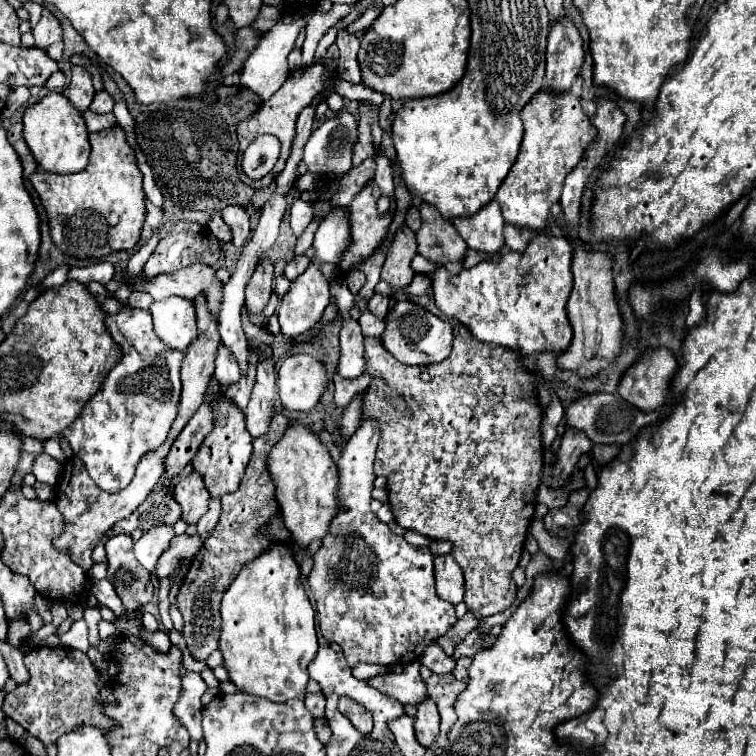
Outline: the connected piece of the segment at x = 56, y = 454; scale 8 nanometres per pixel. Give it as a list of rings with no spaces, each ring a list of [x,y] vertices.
[[[49,439],[49,441],[45,441],[43,445],[45,445],[45,453],[47,453],[47,455],[51,455],[53,459],[57,459],[59,463],[65,463],[67,455],[63,453],[63,449],[61,449],[61,445],[59,445],[57,439]]]

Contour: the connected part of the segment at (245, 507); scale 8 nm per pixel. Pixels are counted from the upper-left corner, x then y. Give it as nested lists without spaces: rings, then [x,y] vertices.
[[[277,413],[271,421],[269,433],[265,437],[253,439],[253,455],[251,455],[251,461],[247,465],[245,477],[239,483],[239,489],[221,497],[223,509],[221,509],[219,523],[215,525],[213,533],[205,539],[199,553],[191,559],[187,575],[179,587],[177,605],[179,605],[179,611],[185,619],[185,627],[181,633],[183,633],[183,639],[187,643],[189,653],[197,661],[207,659],[217,649],[219,629],[213,629],[205,623],[219,623],[221,621],[221,617],[219,617],[221,597],[227,591],[227,587],[231,585],[231,581],[237,577],[241,567],[247,565],[249,561],[253,561],[271,543],[285,543],[285,545],[293,543],[291,533],[281,519],[279,505],[273,497],[273,483],[269,481],[269,475],[265,471],[269,451],[279,441],[279,437],[285,433],[287,425],[289,425],[289,419],[283,417],[281,413]]]

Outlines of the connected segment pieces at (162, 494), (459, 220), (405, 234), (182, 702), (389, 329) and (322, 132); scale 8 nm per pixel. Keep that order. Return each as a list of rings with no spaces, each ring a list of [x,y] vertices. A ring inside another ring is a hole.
[[[167,489],[151,491],[151,495],[143,501],[143,505],[137,507],[135,513],[131,513],[127,519],[121,519],[109,529],[107,537],[117,533],[131,533],[133,529],[153,529],[161,525],[173,525],[181,517],[181,507],[173,499],[173,495],[167,493]]]
[[[493,199],[473,217],[455,217],[453,225],[457,233],[465,239],[467,247],[483,251],[487,255],[495,255],[505,245],[503,239],[503,215],[499,203]]]
[[[407,225],[399,227],[391,237],[391,245],[387,249],[387,259],[381,271],[381,279],[387,281],[395,289],[407,287],[415,275],[411,267],[411,259],[415,257],[415,253],[417,253],[415,233]]]
[[[185,673],[181,679],[181,693],[179,699],[173,707],[173,715],[181,721],[181,725],[185,725],[185,729],[189,731],[191,739],[201,741],[203,739],[203,731],[201,731],[201,695],[205,693],[207,685],[201,679],[199,673]]]
[[[401,299],[393,305],[389,315],[385,317],[385,331],[381,335],[383,347],[405,365],[431,365],[449,357],[451,341],[453,341],[453,325],[449,321],[439,319],[431,311],[419,307],[409,299]]]
[[[341,113],[321,123],[305,145],[303,163],[317,177],[339,179],[351,169],[357,121],[351,113]]]

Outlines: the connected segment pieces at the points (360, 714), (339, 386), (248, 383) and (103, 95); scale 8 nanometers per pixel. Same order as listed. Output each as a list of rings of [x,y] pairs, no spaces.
[[[341,697],[337,709],[341,711],[341,715],[345,715],[345,717],[351,721],[351,725],[353,725],[359,733],[363,733],[363,735],[371,733],[371,729],[373,729],[371,713],[365,711],[359,703],[355,703],[355,701],[349,699],[349,697]]]
[[[338,368],[333,376],[335,384],[334,402],[338,408],[346,408],[352,398],[367,389],[371,382],[371,376],[362,374],[356,379],[344,379],[338,373]]]
[[[249,345],[249,369],[245,375],[241,375],[241,379],[233,385],[229,385],[225,389],[225,397],[231,399],[233,403],[237,403],[239,409],[245,409],[247,401],[249,401],[249,393],[253,389],[253,381],[255,381],[255,369],[257,369],[257,361],[259,357],[255,355],[255,349]]]
[[[99,91],[95,93],[95,99],[89,107],[93,113],[111,113],[113,111],[113,97],[107,93],[107,91]]]

